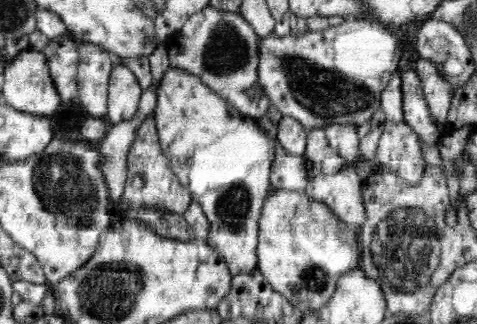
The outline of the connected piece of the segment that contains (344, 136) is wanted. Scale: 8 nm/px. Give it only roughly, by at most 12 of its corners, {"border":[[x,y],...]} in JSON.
{"border":[[338,123],[324,131],[331,148],[351,164],[360,159],[355,125]]}

